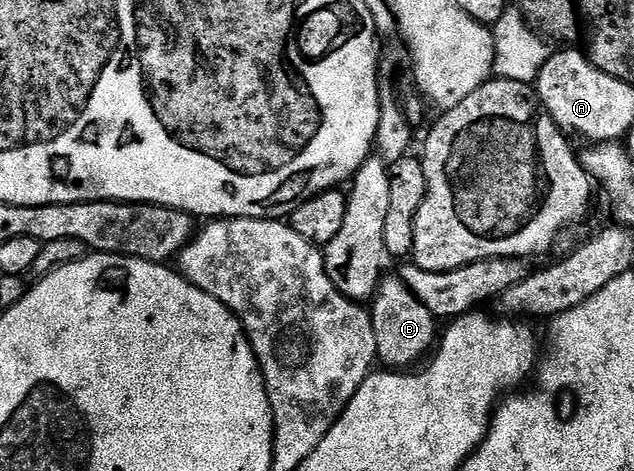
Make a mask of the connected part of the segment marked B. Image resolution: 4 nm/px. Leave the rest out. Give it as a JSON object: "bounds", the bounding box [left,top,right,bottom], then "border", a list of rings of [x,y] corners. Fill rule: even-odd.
{"bounds":[369,274,438,372],"border":[[[392,274],[381,279],[370,302],[369,314],[374,327],[377,361],[385,369],[400,372],[415,367],[435,347],[438,338],[437,319],[401,279]]]}

